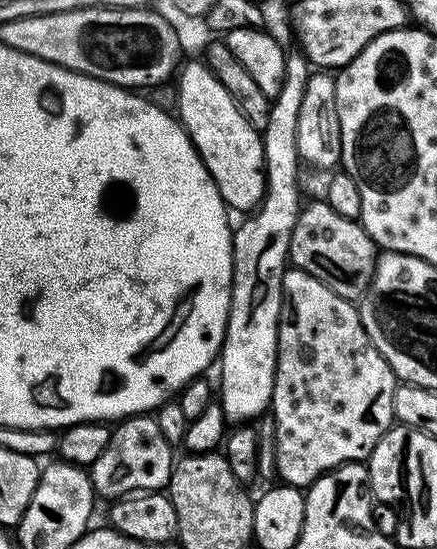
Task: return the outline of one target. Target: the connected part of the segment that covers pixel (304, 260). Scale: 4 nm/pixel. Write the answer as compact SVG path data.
M326 200L308 202L300 210L290 241L290 264L329 285L339 297L361 299L375 272L378 256L378 248L362 224L336 213Z

